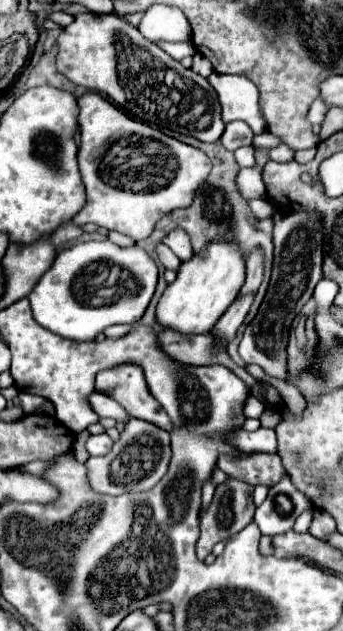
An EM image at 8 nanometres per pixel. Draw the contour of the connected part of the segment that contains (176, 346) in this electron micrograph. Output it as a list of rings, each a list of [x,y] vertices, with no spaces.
[[[158,330],[158,346],[164,354],[168,354],[174,362],[186,366],[208,366],[208,364],[224,364],[228,366],[248,387],[252,387],[257,380],[245,368],[239,367],[226,354],[212,352],[212,334],[196,334],[196,336],[180,336],[172,330]]]

